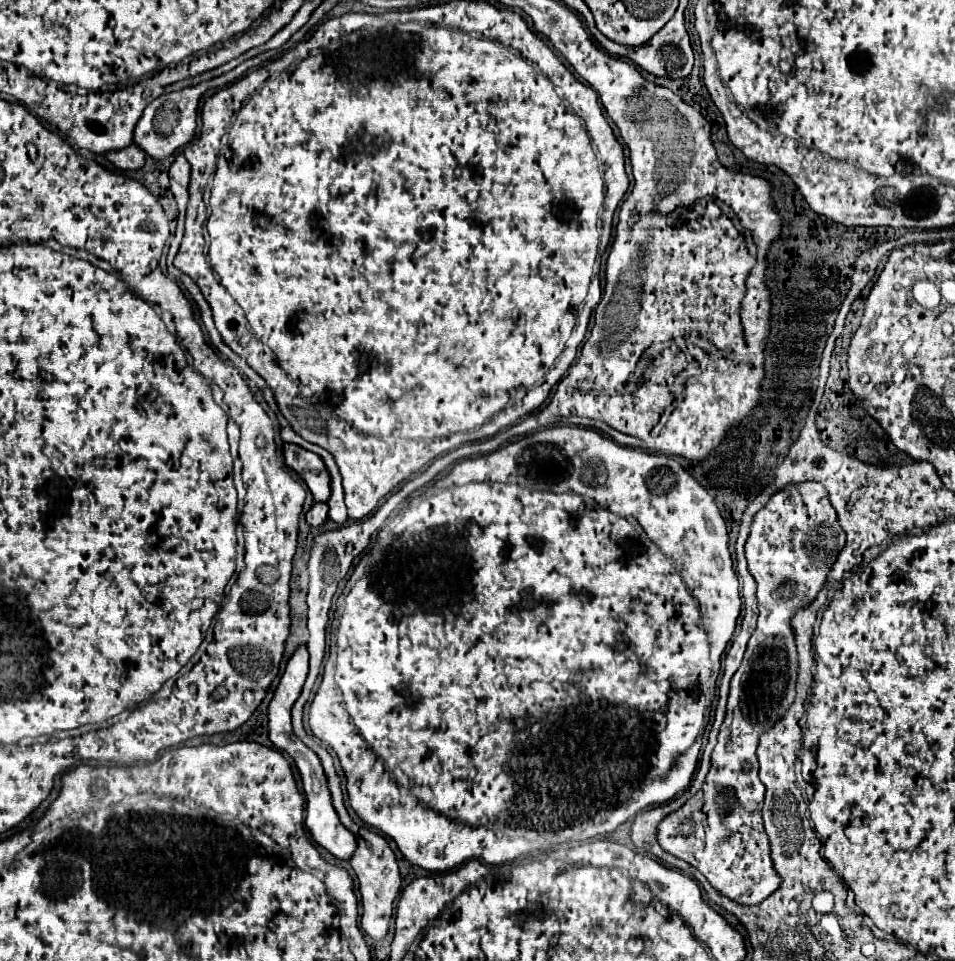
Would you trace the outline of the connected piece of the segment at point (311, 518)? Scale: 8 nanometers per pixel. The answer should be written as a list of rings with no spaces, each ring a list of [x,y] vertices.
[[[314,504],[312,510],[306,514],[306,522],[314,528],[324,526],[328,520],[328,504]]]

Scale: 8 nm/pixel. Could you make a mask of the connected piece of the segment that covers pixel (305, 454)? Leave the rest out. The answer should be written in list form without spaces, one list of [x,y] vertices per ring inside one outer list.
[[[284,444],[284,458],[286,466],[300,474],[300,478],[310,488],[314,502],[328,502],[330,498],[330,474],[320,456],[296,446]]]

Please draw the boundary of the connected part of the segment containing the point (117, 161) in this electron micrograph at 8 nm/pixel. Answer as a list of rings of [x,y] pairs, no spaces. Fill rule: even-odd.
[[[132,144],[118,152],[108,152],[106,158],[118,168],[118,170],[140,170],[144,166],[144,152]]]

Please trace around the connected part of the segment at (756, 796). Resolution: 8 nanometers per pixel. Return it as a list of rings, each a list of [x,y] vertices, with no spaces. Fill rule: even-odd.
[[[798,482],[798,484],[784,486],[768,500],[768,504],[762,510],[756,512],[750,524],[750,534],[744,550],[746,550],[748,570],[758,584],[758,594],[756,594],[758,610],[760,610],[758,626],[748,642],[744,660],[730,682],[726,718],[720,726],[718,744],[712,750],[712,766],[704,780],[702,790],[694,794],[682,808],[668,814],[658,824],[656,838],[666,852],[696,866],[722,896],[744,906],[756,906],[780,886],[780,876],[774,870],[770,858],[770,842],[762,824],[764,784],[758,778],[756,746],[760,734],[772,728],[776,720],[780,720],[780,716],[788,710],[788,706],[796,696],[798,654],[796,654],[794,634],[790,628],[790,616],[798,608],[808,606],[822,590],[826,582],[826,574],[836,562],[840,550],[844,548],[844,542],[846,542],[846,534],[840,528],[836,510],[828,500],[828,490],[818,482]]]

